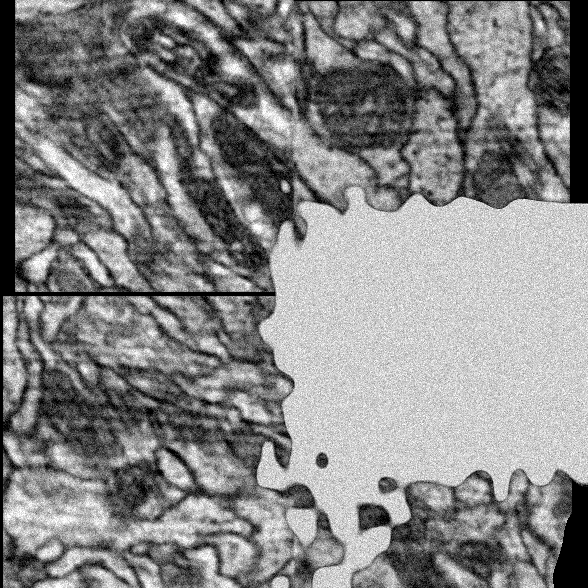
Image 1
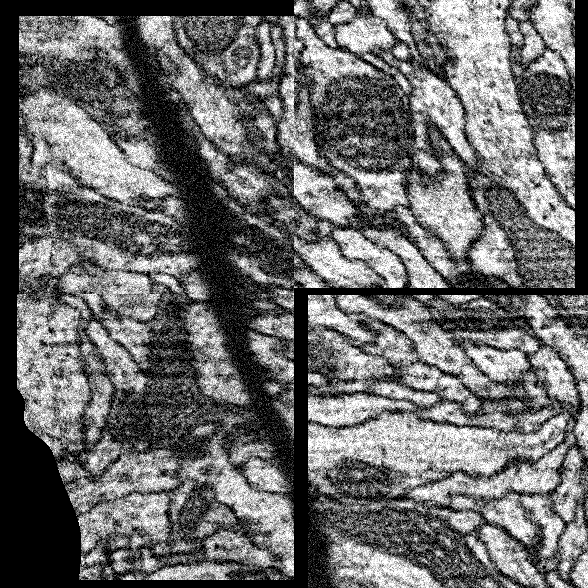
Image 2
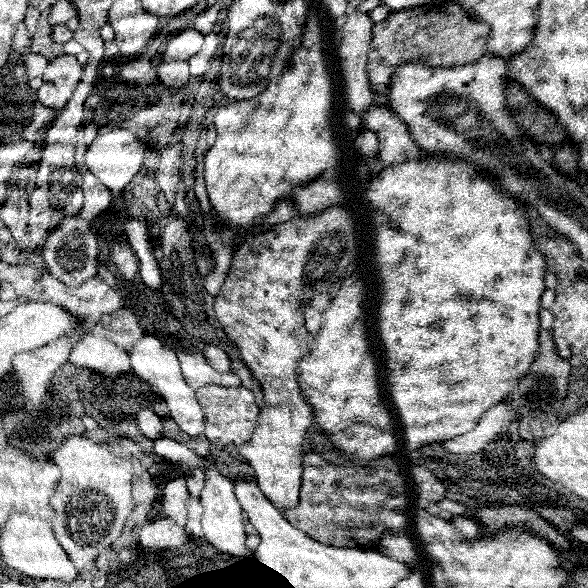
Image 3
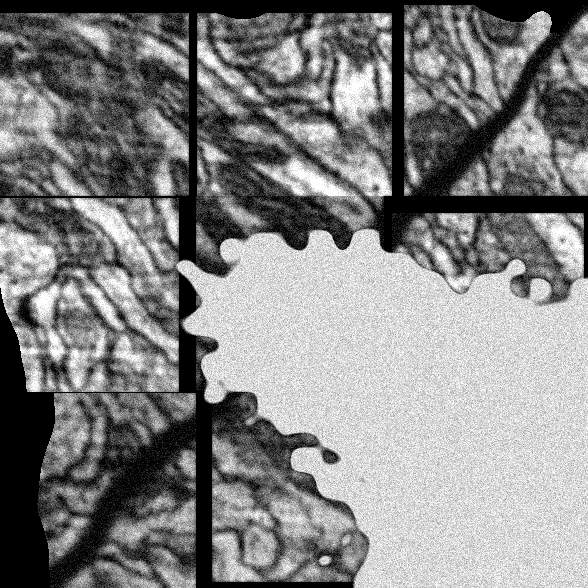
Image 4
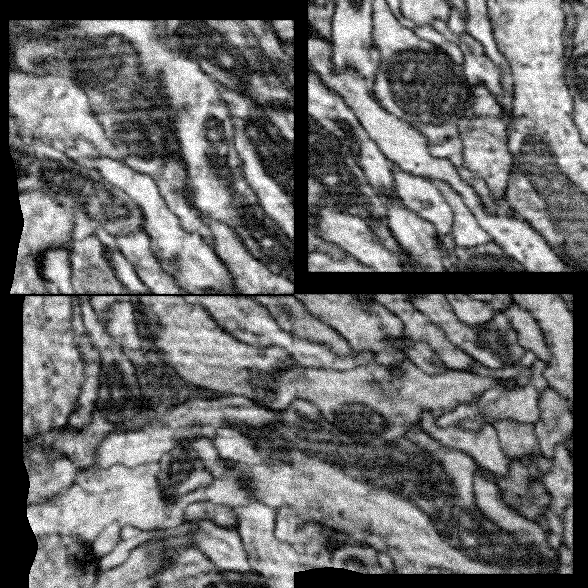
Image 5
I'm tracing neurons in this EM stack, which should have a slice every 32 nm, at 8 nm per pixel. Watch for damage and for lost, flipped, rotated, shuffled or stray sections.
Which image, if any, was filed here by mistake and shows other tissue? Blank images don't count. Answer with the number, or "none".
3

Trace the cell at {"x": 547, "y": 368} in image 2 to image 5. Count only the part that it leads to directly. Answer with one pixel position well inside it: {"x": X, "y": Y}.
{"x": 530, "y": 337}

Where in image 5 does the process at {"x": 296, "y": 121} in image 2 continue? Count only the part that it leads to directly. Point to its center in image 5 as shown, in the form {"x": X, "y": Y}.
{"x": 352, "y": 27}

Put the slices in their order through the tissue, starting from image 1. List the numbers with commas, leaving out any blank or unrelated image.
1, 4, 5, 2

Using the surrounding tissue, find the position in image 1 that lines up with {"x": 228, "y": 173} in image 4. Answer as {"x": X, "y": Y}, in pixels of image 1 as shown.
{"x": 216, "y": 125}

